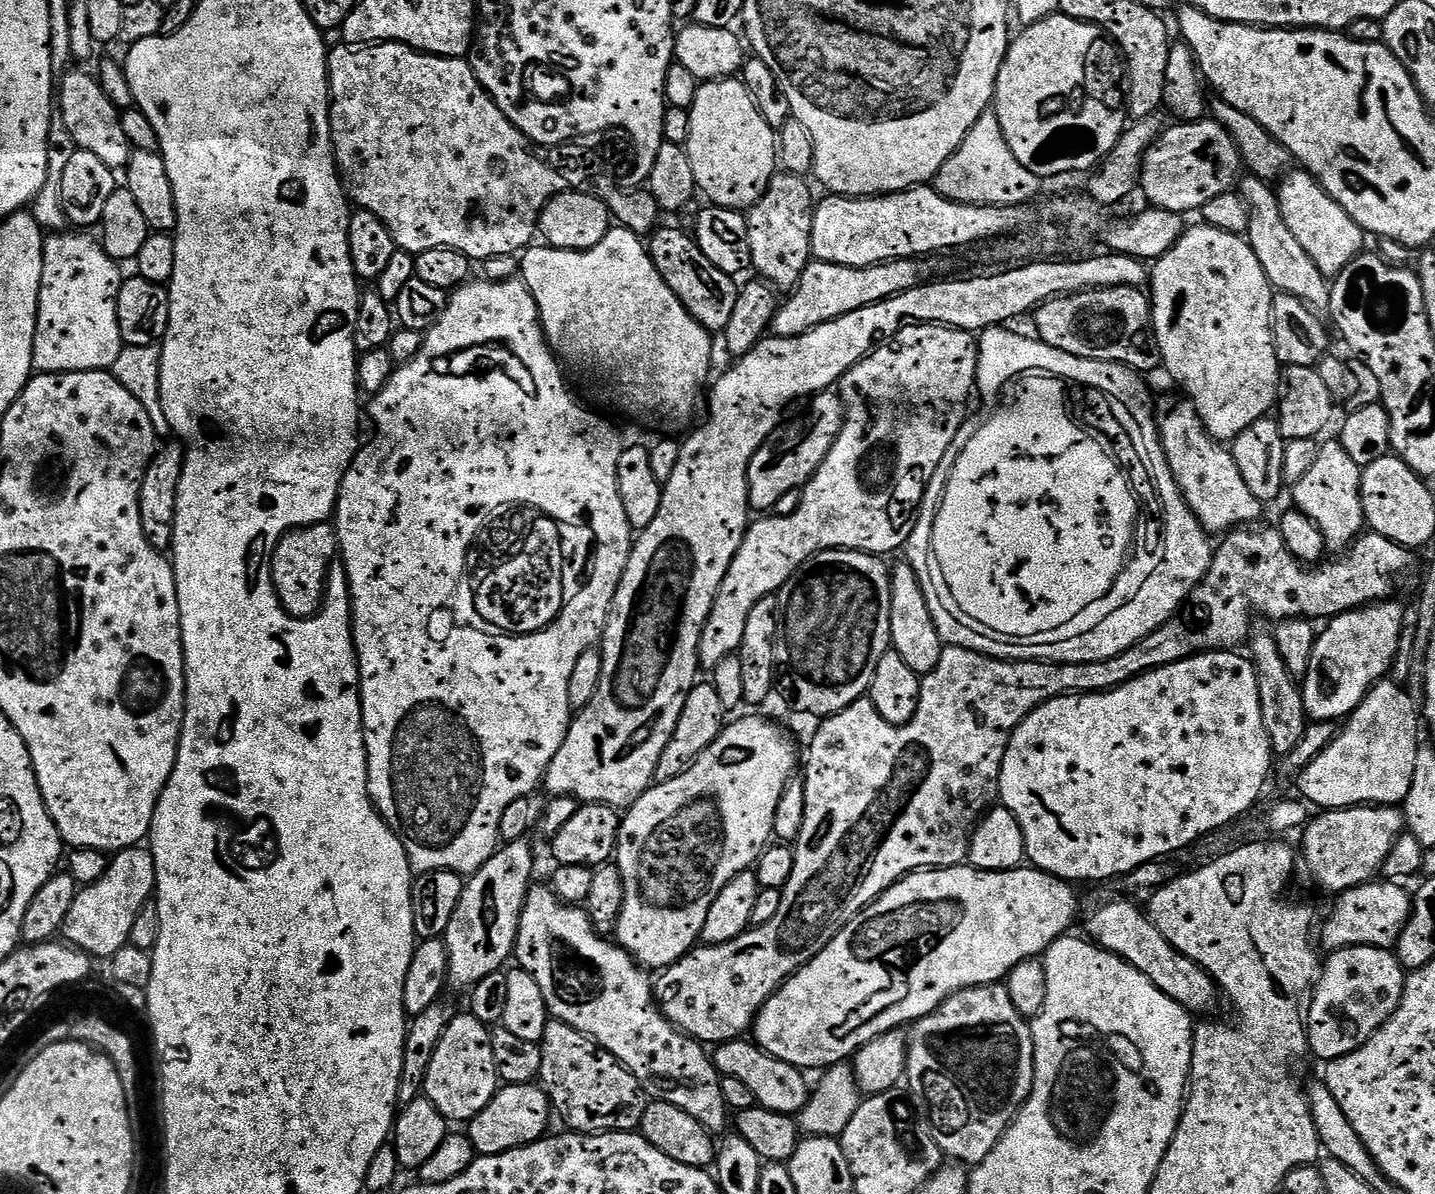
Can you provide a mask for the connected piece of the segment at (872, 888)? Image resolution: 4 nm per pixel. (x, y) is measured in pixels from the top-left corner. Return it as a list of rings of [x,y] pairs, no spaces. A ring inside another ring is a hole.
[[[1256,522],[1251,526],[1237,527],[1235,530],[1229,531],[1221,540],[1224,541],[1221,544],[1217,543],[1215,545],[1212,561],[1206,570],[1206,574],[1200,579],[1200,583],[1192,589],[1186,601],[1186,612],[1188,608],[1188,616],[1192,619],[1192,624],[1196,628],[1190,629],[1185,636],[1180,636],[1179,619],[1173,618],[1167,620],[1162,627],[1151,632],[1146,638],[1139,640],[1134,646],[1122,650],[1122,654],[1114,654],[1114,658],[1106,658],[1102,662],[1082,662],[1081,664],[1058,664],[1046,660],[1006,660],[994,656],[986,656],[982,652],[975,652],[969,648],[948,646],[945,647],[943,654],[938,658],[938,666],[934,666],[934,670],[923,677],[920,686],[920,705],[910,723],[888,724],[886,718],[882,718],[882,714],[878,714],[878,710],[870,698],[855,700],[853,704],[846,706],[842,711],[827,717],[821,723],[824,725],[813,734],[812,741],[808,744],[808,761],[805,764],[803,761],[802,764],[802,770],[804,766],[802,779],[804,781],[804,793],[806,794],[806,814],[802,822],[800,836],[794,841],[794,851],[796,854],[794,874],[790,874],[790,882],[786,882],[786,886],[782,889],[782,906],[778,906],[778,914],[774,914],[774,918],[770,918],[770,922],[749,927],[747,932],[743,932],[741,936],[734,938],[730,942],[697,946],[685,954],[678,963],[671,964],[669,968],[663,969],[659,973],[660,980],[658,976],[654,984],[656,999],[661,1011],[685,1036],[699,1040],[705,1046],[726,1044],[730,1040],[741,1039],[747,1033],[744,1031],[747,1028],[749,1031],[753,1027],[755,1018],[760,1012],[762,1005],[779,990],[781,984],[785,980],[790,979],[805,964],[810,963],[861,910],[873,904],[887,888],[894,886],[903,876],[908,876],[912,872],[919,872],[930,868],[955,868],[963,865],[968,860],[968,846],[978,821],[997,803],[1000,794],[1000,767],[1004,761],[1004,755],[1014,730],[1034,709],[1042,706],[1048,700],[1053,700],[1056,696],[1067,696],[1069,694],[1109,692],[1111,688],[1116,688],[1119,684],[1130,682],[1136,676],[1140,676],[1152,668],[1161,668],[1167,664],[1173,664],[1176,660],[1189,654],[1203,652],[1208,649],[1239,649],[1250,636],[1248,612],[1257,612],[1258,615],[1272,620],[1271,622],[1295,620],[1297,618],[1307,618],[1313,622],[1327,622],[1333,616],[1341,616],[1344,612],[1353,612],[1355,608],[1363,608],[1370,604],[1391,600],[1397,595],[1395,593],[1396,583],[1399,582],[1400,576],[1406,575],[1412,568],[1413,553],[1409,549],[1403,548],[1398,542],[1390,542],[1390,538],[1382,538],[1382,534],[1371,530],[1357,536],[1348,545],[1346,550],[1341,551],[1337,555],[1340,556],[1337,560],[1330,561],[1331,559],[1329,559],[1327,562],[1321,562],[1309,568],[1298,558],[1294,558],[1294,554],[1290,554],[1290,550],[1286,550],[1286,542],[1282,538],[1279,527],[1272,526],[1272,528],[1267,528],[1264,522]]]

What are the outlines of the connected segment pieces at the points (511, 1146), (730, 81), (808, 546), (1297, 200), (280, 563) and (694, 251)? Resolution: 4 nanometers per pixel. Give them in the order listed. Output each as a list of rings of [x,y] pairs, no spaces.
[[[539,1083],[504,1084],[493,1100],[475,1118],[467,1121],[466,1135],[479,1155],[502,1154],[544,1139],[551,1116],[554,1116],[552,1101]]]
[[[725,78],[701,83],[689,111],[690,138],[687,142],[690,166],[694,166],[696,187],[709,196],[718,208],[747,210],[764,196],[773,176],[778,172],[778,136],[766,122],[756,100],[748,93],[743,79]]]
[[[906,324],[891,340],[881,343],[872,349],[867,356],[863,356],[848,373],[840,379],[838,385],[838,395],[841,404],[844,405],[844,425],[840,427],[838,438],[826,454],[822,466],[812,475],[811,480],[803,487],[801,494],[801,504],[789,516],[778,516],[775,514],[765,515],[763,518],[756,518],[748,525],[747,532],[744,533],[744,541],[734,554],[730,562],[730,570],[726,570],[726,578],[722,578],[722,586],[714,598],[714,606],[710,610],[710,618],[702,630],[702,638],[698,646],[700,655],[700,667],[704,670],[711,670],[722,662],[722,658],[735,656],[739,653],[742,634],[744,633],[744,623],[754,610],[756,603],[762,598],[779,593],[784,587],[784,583],[789,580],[801,566],[812,556],[817,556],[820,552],[826,552],[834,548],[847,548],[849,552],[871,552],[873,556],[881,558],[887,557],[887,552],[896,552],[905,547],[910,538],[910,534],[916,525],[916,511],[919,509],[926,486],[930,478],[934,478],[934,470],[938,470],[938,462],[942,462],[942,454],[950,450],[950,446],[961,435],[960,423],[964,420],[964,403],[968,400],[968,395],[973,395],[976,386],[976,353],[978,351],[978,340],[971,332],[964,332],[960,328],[946,328],[943,324]]]
[[[1292,170],[1279,181],[1278,195],[1282,218],[1289,228],[1290,234],[1302,245],[1302,250],[1310,254],[1310,262],[1318,266],[1318,270],[1326,278],[1334,278],[1346,267],[1355,256],[1359,256],[1365,247],[1366,233],[1363,228],[1330,198],[1310,173],[1303,170]]]
[[[328,522],[292,529],[281,538],[272,555],[271,572],[276,593],[288,614],[304,619],[320,611],[327,588],[328,571],[338,553],[336,530]]]
[[[657,227],[652,232],[646,247],[651,255],[658,274],[674,290],[676,297],[686,306],[686,310],[710,334],[723,333],[726,322],[734,314],[734,302],[738,302],[740,288],[733,277],[726,275],[702,250],[697,246],[695,239],[688,236],[680,228]]]

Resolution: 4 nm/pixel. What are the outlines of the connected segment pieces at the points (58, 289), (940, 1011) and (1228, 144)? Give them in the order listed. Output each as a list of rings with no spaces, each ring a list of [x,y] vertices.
[[[54,232],[44,238],[44,265],[42,286],[36,315],[36,333],[32,351],[32,367],[37,373],[45,372],[103,372],[111,369],[125,346],[118,326],[116,299],[120,293],[121,265],[104,252],[99,239],[82,232]]]
[[[1003,983],[964,988],[941,1002],[929,1016],[911,1025],[907,1075],[916,1076],[913,1090],[925,1092],[932,1099],[933,1106],[940,1108],[945,1126],[952,1128],[945,1136],[939,1137],[940,1149],[965,1166],[981,1164],[1008,1133],[1032,1089],[1034,1042],[1031,1023],[1020,1013],[1018,1006],[1010,1002],[1010,994]]]
[[[1205,118],[1202,120],[1190,120],[1187,122],[1173,123],[1173,128],[1168,128],[1164,133],[1157,135],[1155,139],[1149,143],[1148,149],[1144,151],[1144,159],[1140,162],[1140,182],[1138,185],[1139,191],[1144,191],[1144,196],[1148,199],[1147,203],[1154,208],[1161,208],[1162,210],[1170,210],[1171,212],[1179,212],[1187,214],[1195,210],[1203,210],[1206,202],[1210,202],[1210,198],[1218,198],[1218,194],[1226,194],[1233,191],[1237,187],[1238,181],[1242,176],[1242,159],[1240,157],[1240,150],[1234,138],[1226,131],[1214,118]]]

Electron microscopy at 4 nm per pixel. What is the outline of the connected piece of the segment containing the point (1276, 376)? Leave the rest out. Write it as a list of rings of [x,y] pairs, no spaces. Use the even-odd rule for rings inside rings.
[[[1197,223],[1197,228],[1189,227],[1184,235],[1166,255],[1161,256],[1155,261],[1154,267],[1150,272],[1150,303],[1152,306],[1152,323],[1150,325],[1156,334],[1156,341],[1160,347],[1160,359],[1163,371],[1168,371],[1172,375],[1172,380],[1189,396],[1191,407],[1195,408],[1200,414],[1200,419],[1204,421],[1208,432],[1221,442],[1231,442],[1236,439],[1246,426],[1252,426],[1254,422],[1265,419],[1268,412],[1277,407],[1280,395],[1280,373],[1282,365],[1276,356],[1276,351],[1272,345],[1272,297],[1274,289],[1271,282],[1266,278],[1262,270],[1262,262],[1254,254],[1254,250],[1249,246],[1244,236],[1235,236],[1226,230],[1211,228],[1209,224]]]

